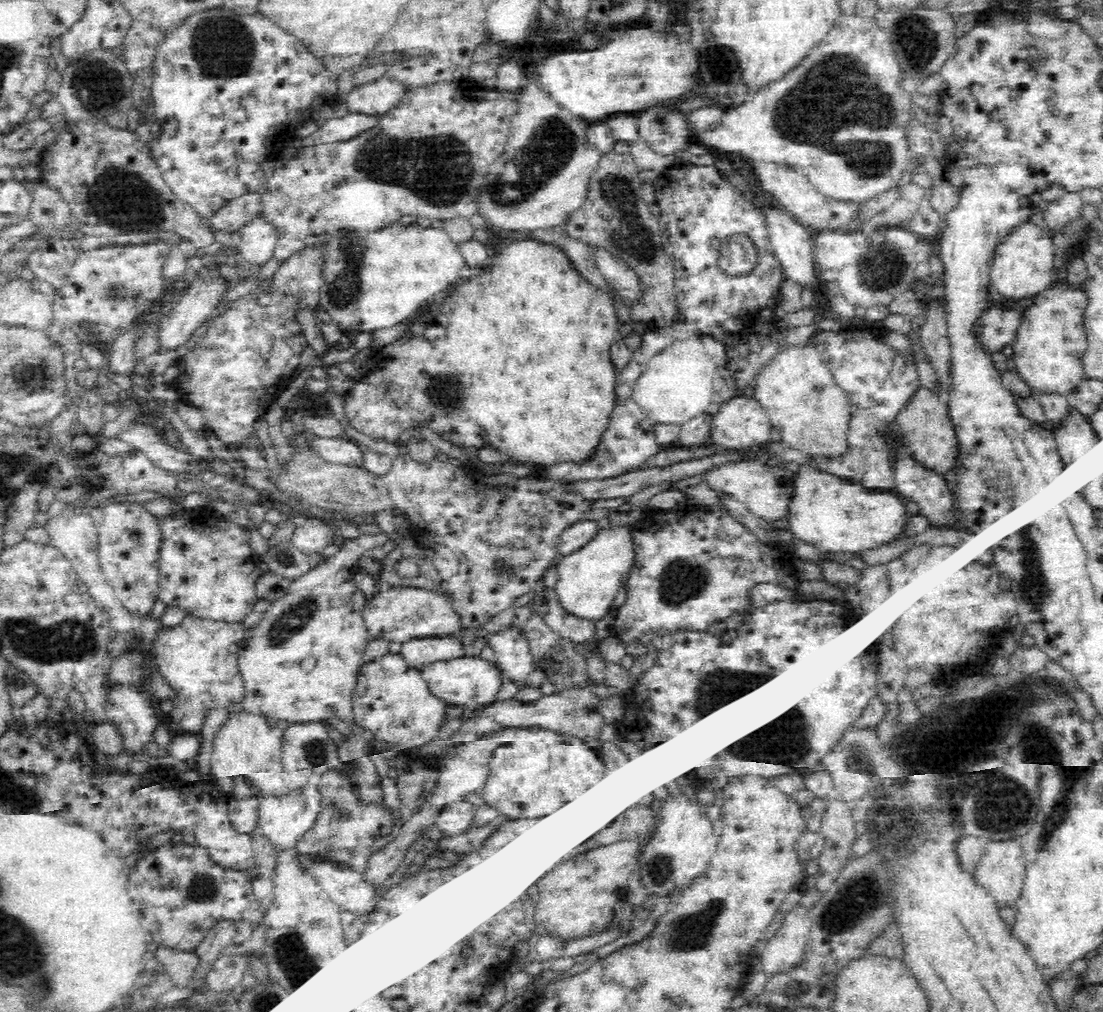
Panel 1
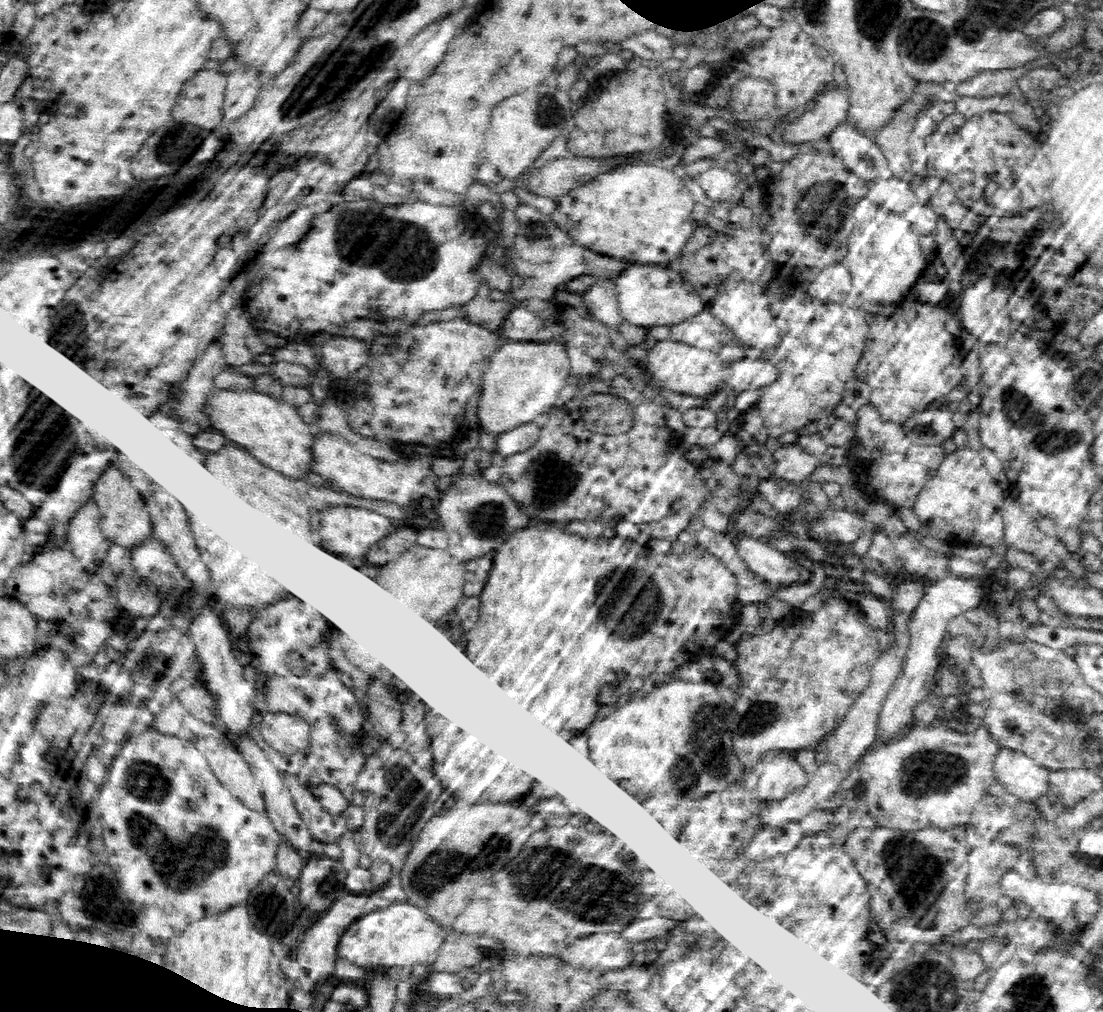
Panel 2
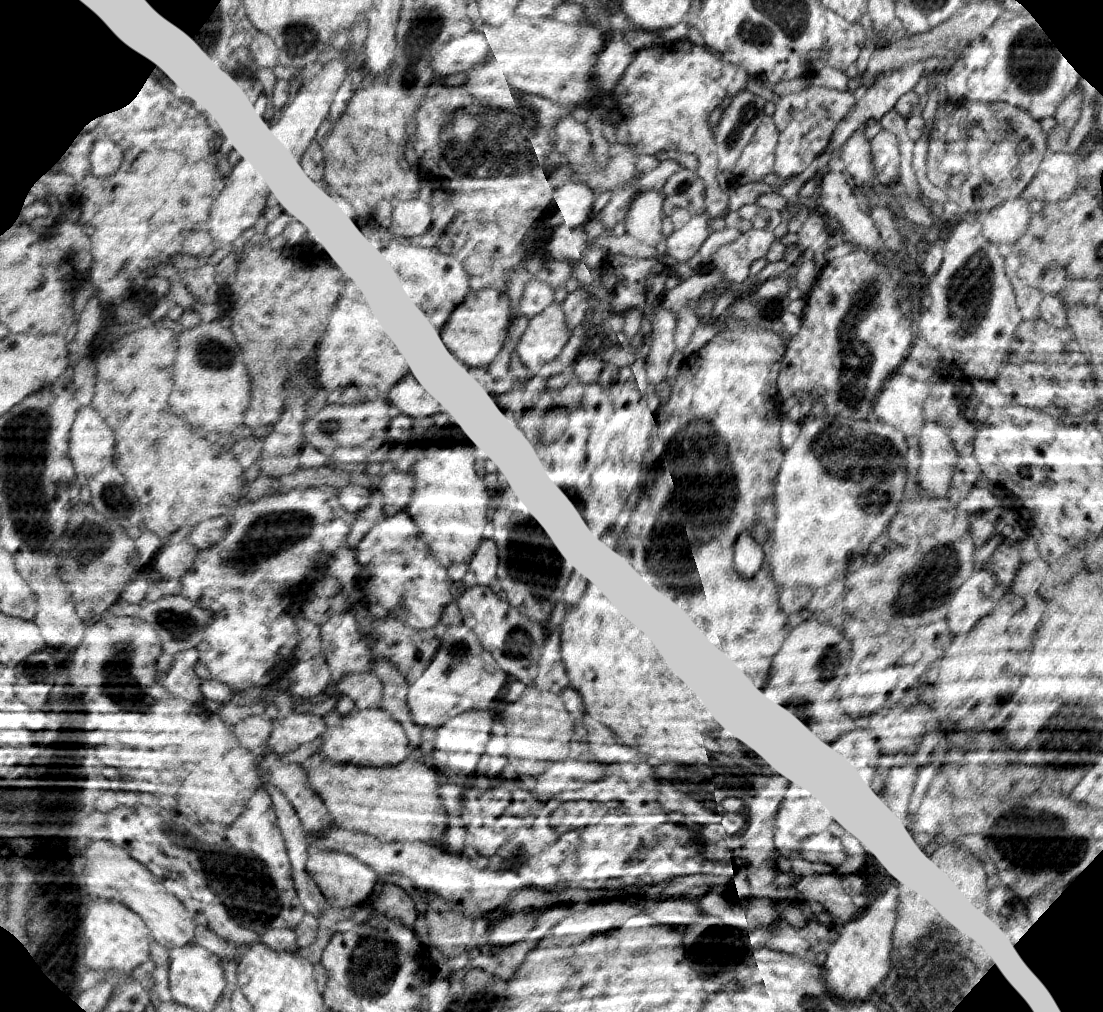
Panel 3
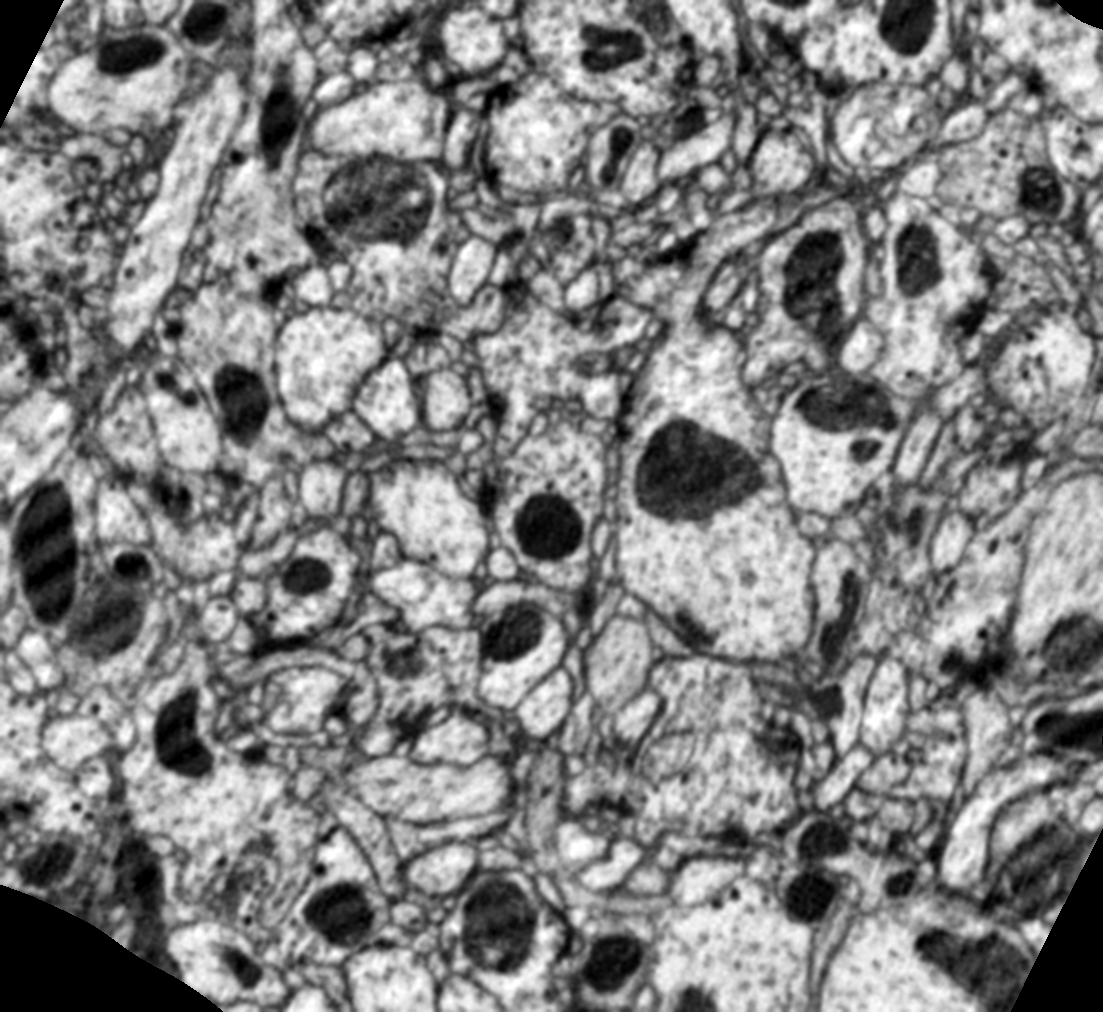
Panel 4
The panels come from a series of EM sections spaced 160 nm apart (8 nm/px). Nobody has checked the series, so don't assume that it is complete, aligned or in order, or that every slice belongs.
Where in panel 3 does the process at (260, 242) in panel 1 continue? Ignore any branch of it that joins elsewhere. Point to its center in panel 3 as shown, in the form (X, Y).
(899, 404)

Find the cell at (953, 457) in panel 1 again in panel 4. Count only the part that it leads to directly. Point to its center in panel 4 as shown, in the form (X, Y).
(438, 871)

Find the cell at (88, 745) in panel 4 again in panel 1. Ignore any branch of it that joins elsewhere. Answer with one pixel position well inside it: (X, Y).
(1003, 870)

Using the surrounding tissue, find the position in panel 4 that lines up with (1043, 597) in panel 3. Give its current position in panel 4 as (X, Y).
(1029, 517)

